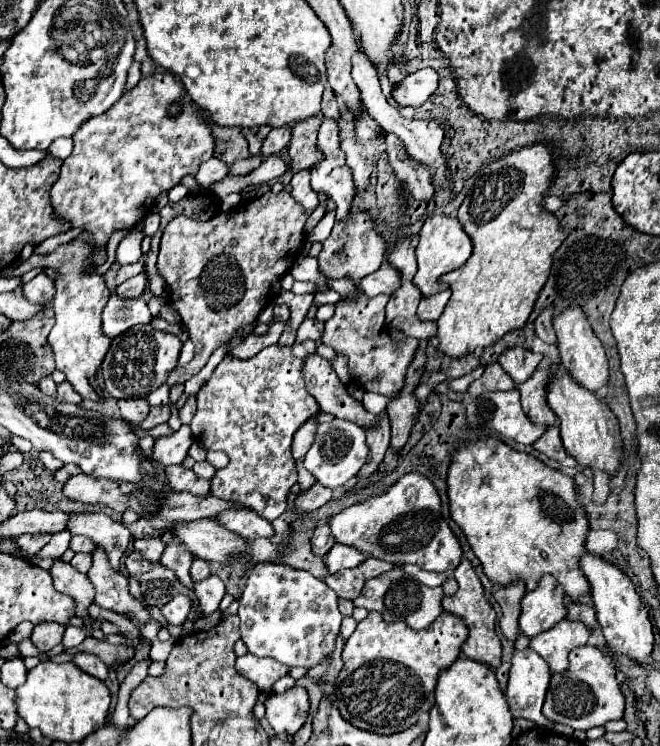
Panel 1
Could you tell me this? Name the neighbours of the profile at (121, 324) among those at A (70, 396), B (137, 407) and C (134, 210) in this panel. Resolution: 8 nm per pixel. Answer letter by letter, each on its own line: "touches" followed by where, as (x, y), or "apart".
A: apart
B: apart
C: apart

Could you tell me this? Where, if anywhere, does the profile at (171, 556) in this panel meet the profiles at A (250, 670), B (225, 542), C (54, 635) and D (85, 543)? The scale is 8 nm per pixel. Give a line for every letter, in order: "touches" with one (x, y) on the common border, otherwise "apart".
A: apart
B: touches (183, 545)
C: apart
D: apart

